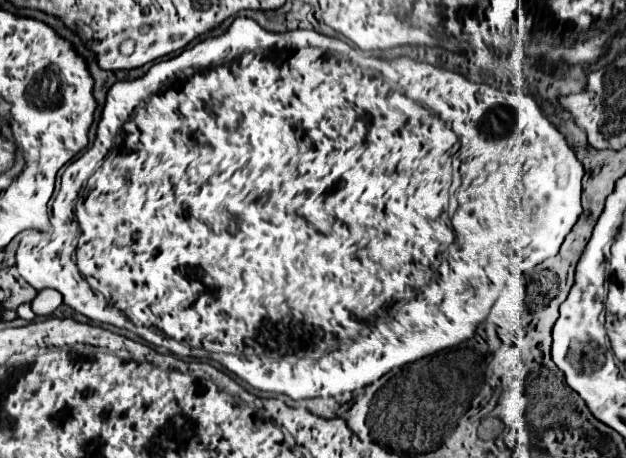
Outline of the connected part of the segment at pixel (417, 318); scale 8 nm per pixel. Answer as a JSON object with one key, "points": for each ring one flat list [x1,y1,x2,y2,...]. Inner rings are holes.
{"points":[[234,18,234,22,230,24,230,28,224,34,206,38,206,40,198,42,196,46,186,48,182,54,178,54,178,56,174,56,170,60,156,62,142,78,120,80,108,90,106,106,104,106,102,118,100,118,100,122,96,126,94,144,88,148,86,154,82,154,80,158,71,163,62,175,59,194,50,209,50,224,52,224,50,232,38,232,38,230,24,232,22,240,20,240,20,246,18,246,18,252,16,252,16,266,18,266,20,276,28,284,32,284,36,290,44,290,44,288,58,290,64,296,64,304,66,306,70,306,74,312,84,314,86,318,90,318,94,322,112,324,112,326,118,326,118,328,132,328,148,344,166,348,168,352,172,352,174,356,180,356,180,358,192,356,192,358,208,358,208,360,220,362,226,370,230,370,232,374,236,374,238,378,248,382,252,388,262,390,262,392,286,394,292,400,320,398,320,396,326,398,326,396,338,396,338,394,344,394,344,392,352,392,352,390,364,388,364,386,376,382,380,376,384,376,392,368,416,362,416,360,426,358,430,354,436,354,436,352,440,352,444,348,456,346,462,340,468,340,476,332,478,324,486,320,492,304,500,296,502,280,504,280,502,276,508,274,508,268,518,266,522,272,526,268,526,274,530,274,538,264,542,264,544,260,548,260,548,258,558,254,566,234,572,230,572,226,576,224,576,220,578,220,578,216,582,212,582,206,580,206,580,180,582,180,582,176,584,176,584,168,582,168,580,160,576,158,572,148,566,144,564,136,542,114,540,106,536,104,536,100,532,96,514,94,514,92,502,92,502,90,490,88,486,84,474,84,474,82,466,80,464,76,460,76,456,72,440,70,440,68,434,68,432,64,414,62,414,60,410,60,406,56,398,56,398,58,392,58,392,60,384,60,384,58,376,58,376,56,368,56,366,58,362,52,354,50,346,42,330,38,330,36,324,36,324,34,318,34,314,30,300,30,298,28,298,30,288,30,288,32,268,32,268,30,264,30,262,26,258,26,250,18],[446,122,450,122,452,130,448,128],[526,158,528,158,528,190,526,190,526,184,524,184],[498,242,514,242,512,244,514,246,514,254,510,256,510,266,506,262,504,270,502,270,502,262,498,266],[482,246,488,250,488,254,482,254],[446,248,448,248,448,256,440,264,442,252],[120,314,124,318,128,318,132,324,126,324,126,326,120,324]]}

